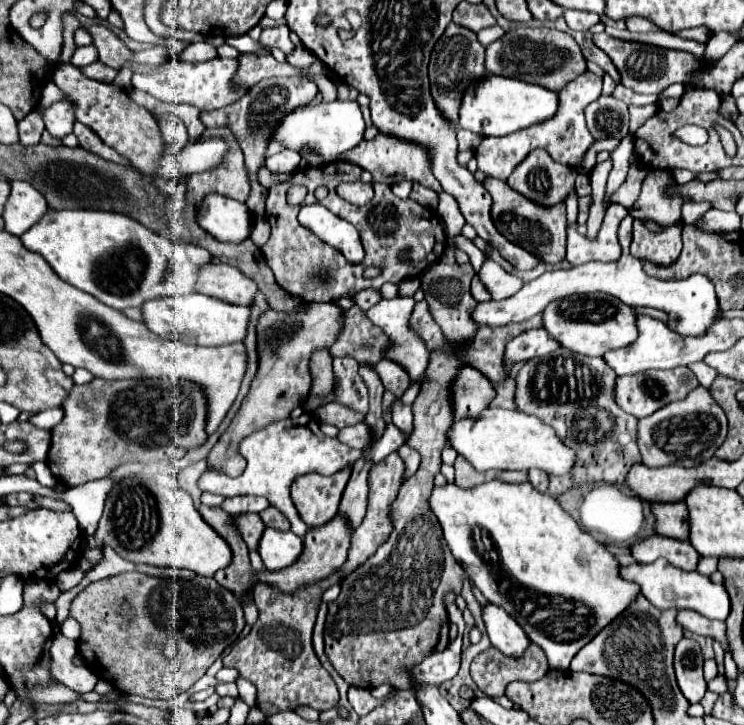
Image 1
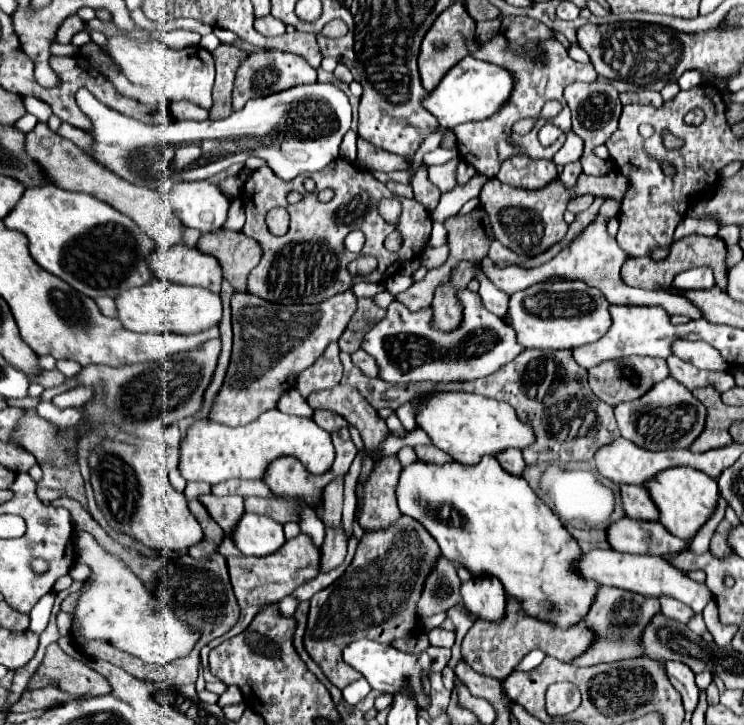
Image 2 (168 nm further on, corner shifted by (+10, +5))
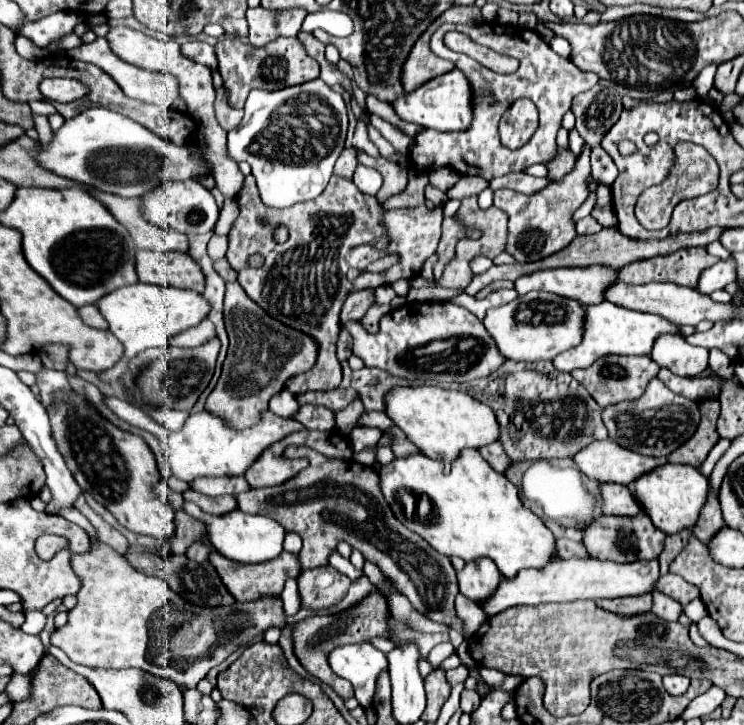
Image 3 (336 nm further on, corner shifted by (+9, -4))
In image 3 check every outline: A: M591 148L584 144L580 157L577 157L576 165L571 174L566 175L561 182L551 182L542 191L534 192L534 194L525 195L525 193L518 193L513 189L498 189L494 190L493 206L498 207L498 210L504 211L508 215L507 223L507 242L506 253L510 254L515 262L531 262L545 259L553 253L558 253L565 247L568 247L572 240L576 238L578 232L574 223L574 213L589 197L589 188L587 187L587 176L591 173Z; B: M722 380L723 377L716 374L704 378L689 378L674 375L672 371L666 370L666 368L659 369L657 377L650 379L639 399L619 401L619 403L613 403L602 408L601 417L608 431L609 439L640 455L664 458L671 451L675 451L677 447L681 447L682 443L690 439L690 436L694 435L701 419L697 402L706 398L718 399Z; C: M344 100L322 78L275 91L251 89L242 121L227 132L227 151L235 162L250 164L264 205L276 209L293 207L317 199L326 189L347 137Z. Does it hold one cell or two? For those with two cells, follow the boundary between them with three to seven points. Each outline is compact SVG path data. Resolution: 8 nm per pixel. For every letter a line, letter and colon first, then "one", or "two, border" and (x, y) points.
A: one
B: two, border (657, 378), (672, 391), (696, 402)
C: one

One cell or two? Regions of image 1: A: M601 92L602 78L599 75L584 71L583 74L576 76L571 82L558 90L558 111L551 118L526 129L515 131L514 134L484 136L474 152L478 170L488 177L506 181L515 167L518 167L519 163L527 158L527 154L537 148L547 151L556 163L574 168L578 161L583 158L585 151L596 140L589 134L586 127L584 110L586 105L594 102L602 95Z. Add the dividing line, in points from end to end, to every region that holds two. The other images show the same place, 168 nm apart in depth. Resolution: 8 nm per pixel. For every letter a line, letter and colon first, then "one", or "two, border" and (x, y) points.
A: one

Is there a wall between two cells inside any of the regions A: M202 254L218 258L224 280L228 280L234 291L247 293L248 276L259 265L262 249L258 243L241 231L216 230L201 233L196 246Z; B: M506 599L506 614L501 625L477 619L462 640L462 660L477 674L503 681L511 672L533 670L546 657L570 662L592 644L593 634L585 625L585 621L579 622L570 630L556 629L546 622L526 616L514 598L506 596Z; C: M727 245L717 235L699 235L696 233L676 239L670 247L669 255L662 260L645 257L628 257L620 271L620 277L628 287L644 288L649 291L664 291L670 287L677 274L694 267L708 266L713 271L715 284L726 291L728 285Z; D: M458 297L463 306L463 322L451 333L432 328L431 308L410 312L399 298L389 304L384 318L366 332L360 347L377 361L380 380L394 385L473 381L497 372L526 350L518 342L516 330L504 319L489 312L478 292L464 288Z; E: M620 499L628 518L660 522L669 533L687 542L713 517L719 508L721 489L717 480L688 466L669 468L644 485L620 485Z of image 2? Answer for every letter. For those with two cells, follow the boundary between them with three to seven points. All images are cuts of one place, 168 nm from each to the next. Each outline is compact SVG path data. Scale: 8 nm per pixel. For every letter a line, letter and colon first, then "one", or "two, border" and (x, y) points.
A: one
B: two, border (546, 656), (541, 650), (532, 650), (515, 667), (516, 670)
C: one
D: one
E: two, border (645, 485), (650, 498), (658, 508), (658, 521)

